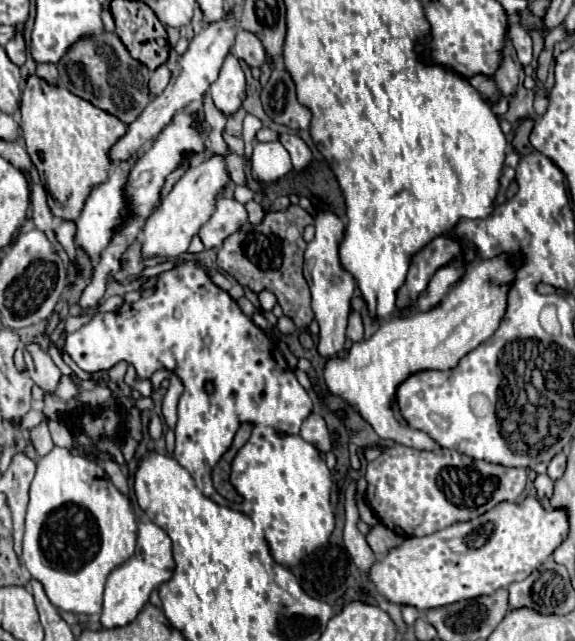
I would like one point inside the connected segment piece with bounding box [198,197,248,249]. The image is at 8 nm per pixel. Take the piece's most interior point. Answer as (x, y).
(230, 215)

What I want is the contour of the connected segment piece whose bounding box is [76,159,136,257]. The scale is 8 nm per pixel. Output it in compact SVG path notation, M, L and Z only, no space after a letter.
M136 159L124 161L120 165L114 163L108 169L108 179L98 187L94 187L86 197L82 213L76 221L76 245L84 249L90 257L100 257L100 253L104 251L104 245L108 245L108 241L112 239L112 229L116 229L116 225L120 225L120 221L124 219L124 181L134 161Z

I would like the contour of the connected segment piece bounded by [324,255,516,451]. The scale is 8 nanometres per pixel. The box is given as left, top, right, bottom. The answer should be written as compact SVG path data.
M508 255L468 265L460 281L448 289L436 307L430 311L390 317L382 321L380 329L370 339L352 343L348 357L328 359L324 369L328 391L354 405L358 413L374 427L380 439L420 451L436 449L436 441L432 441L432 437L428 437L424 431L414 431L396 421L392 411L396 385L420 369L456 367L464 353L470 353L476 349L476 345L492 337L504 317L508 285L512 283L514 273L516 261L510 261Z

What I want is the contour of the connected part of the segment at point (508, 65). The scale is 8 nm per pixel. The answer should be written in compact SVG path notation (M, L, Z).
M506 33L506 39L504 39L504 47L502 47L502 59L500 59L500 65L494 73L494 79L496 83L500 85L500 91L504 95L512 95L516 85L518 85L518 75L522 71L522 65L516 57L516 51L512 47L512 41L508 39L510 35Z

